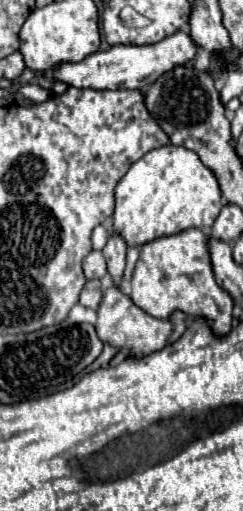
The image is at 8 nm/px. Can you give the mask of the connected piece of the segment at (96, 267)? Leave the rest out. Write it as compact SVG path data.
M91 252L85 260L83 260L83 272L87 276L87 280L91 278L103 278L107 274L107 264L101 252Z

